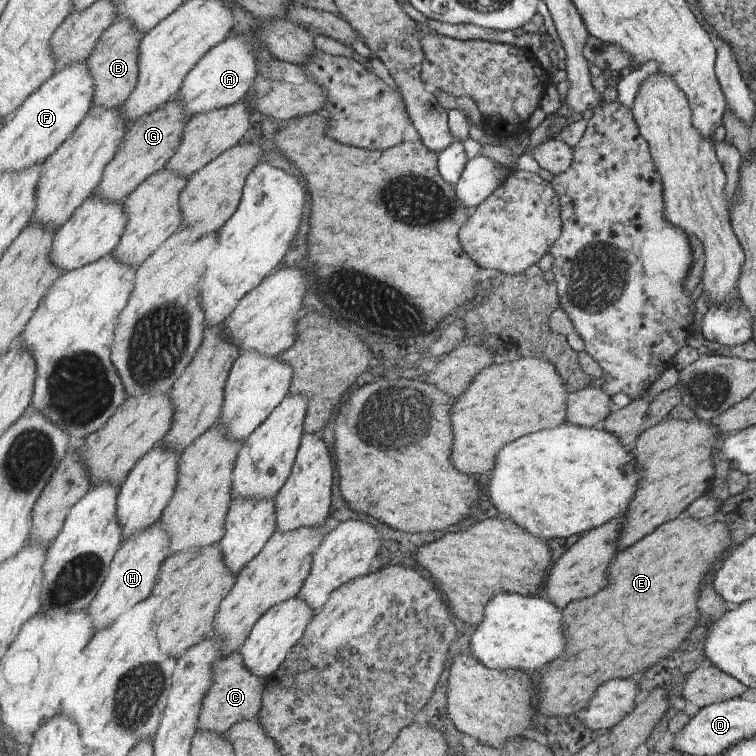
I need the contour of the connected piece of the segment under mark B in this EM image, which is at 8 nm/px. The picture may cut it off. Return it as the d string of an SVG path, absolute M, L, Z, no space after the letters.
M127 18L115 21L115 24L101 36L93 54L88 58L89 70L95 78L97 90L94 104L105 108L117 108L125 104L133 94L139 82L139 55L144 36L145 34Z

